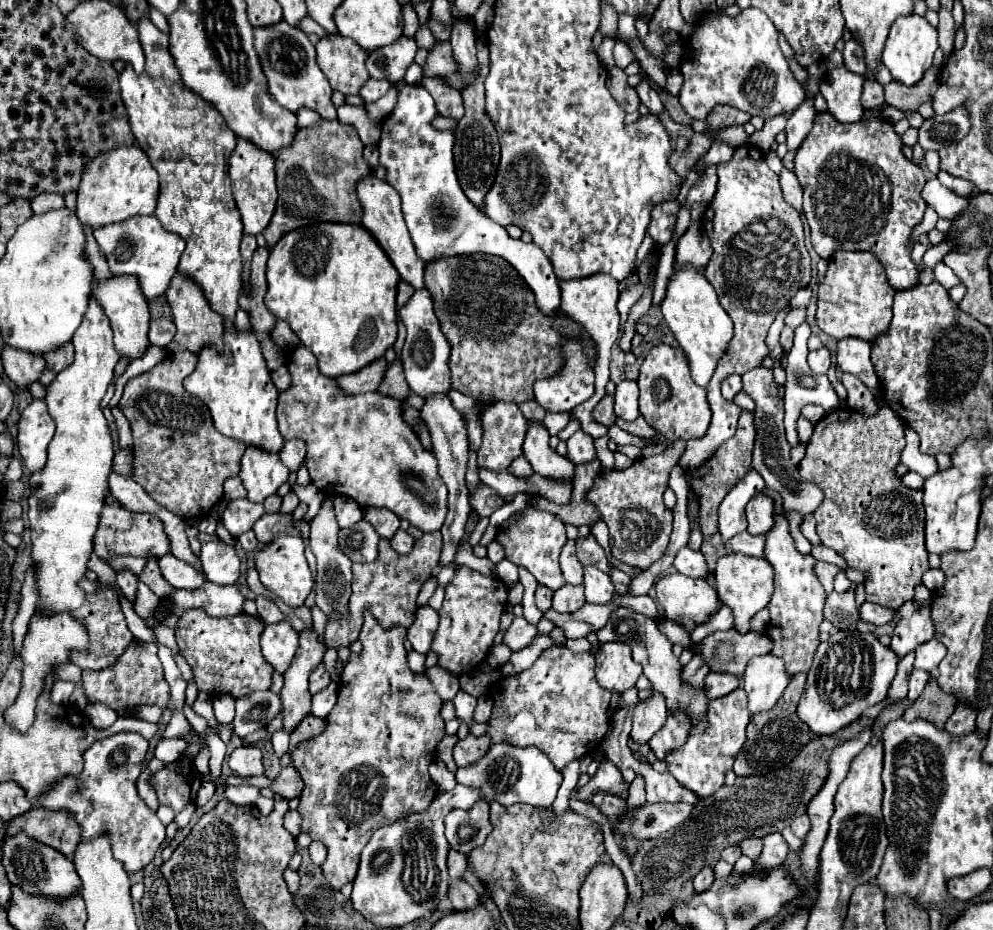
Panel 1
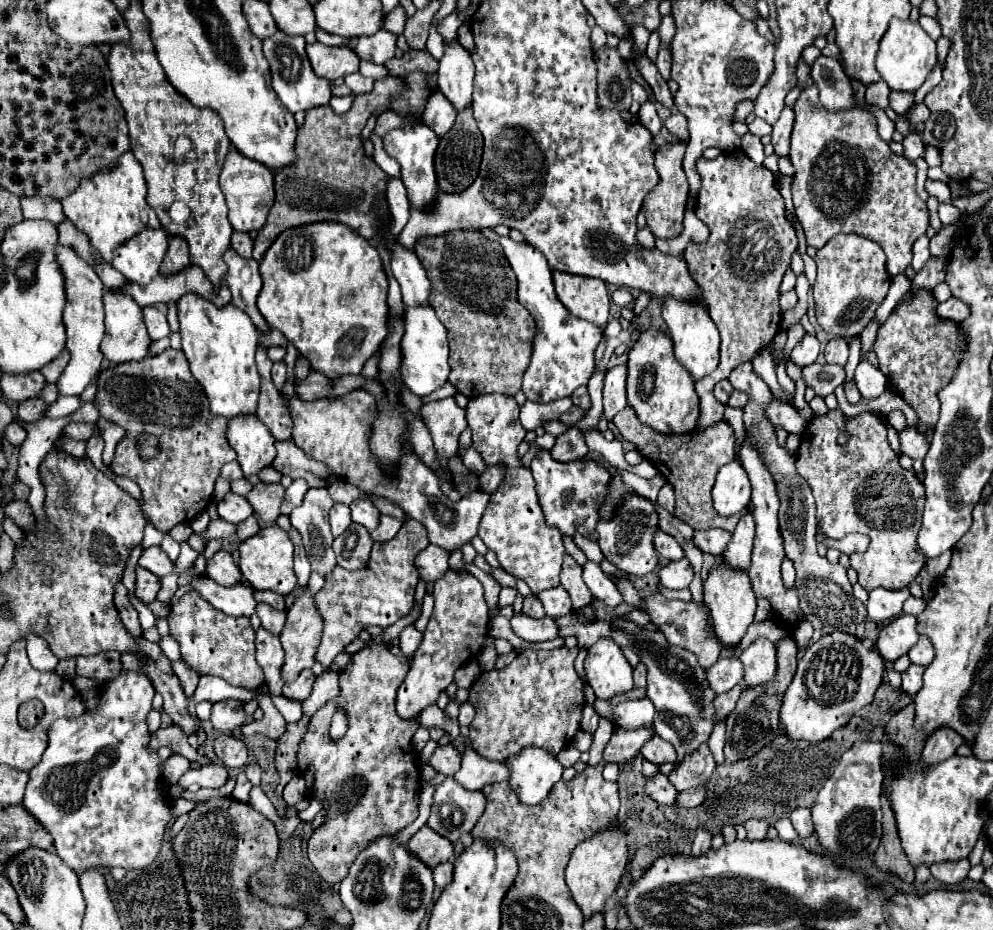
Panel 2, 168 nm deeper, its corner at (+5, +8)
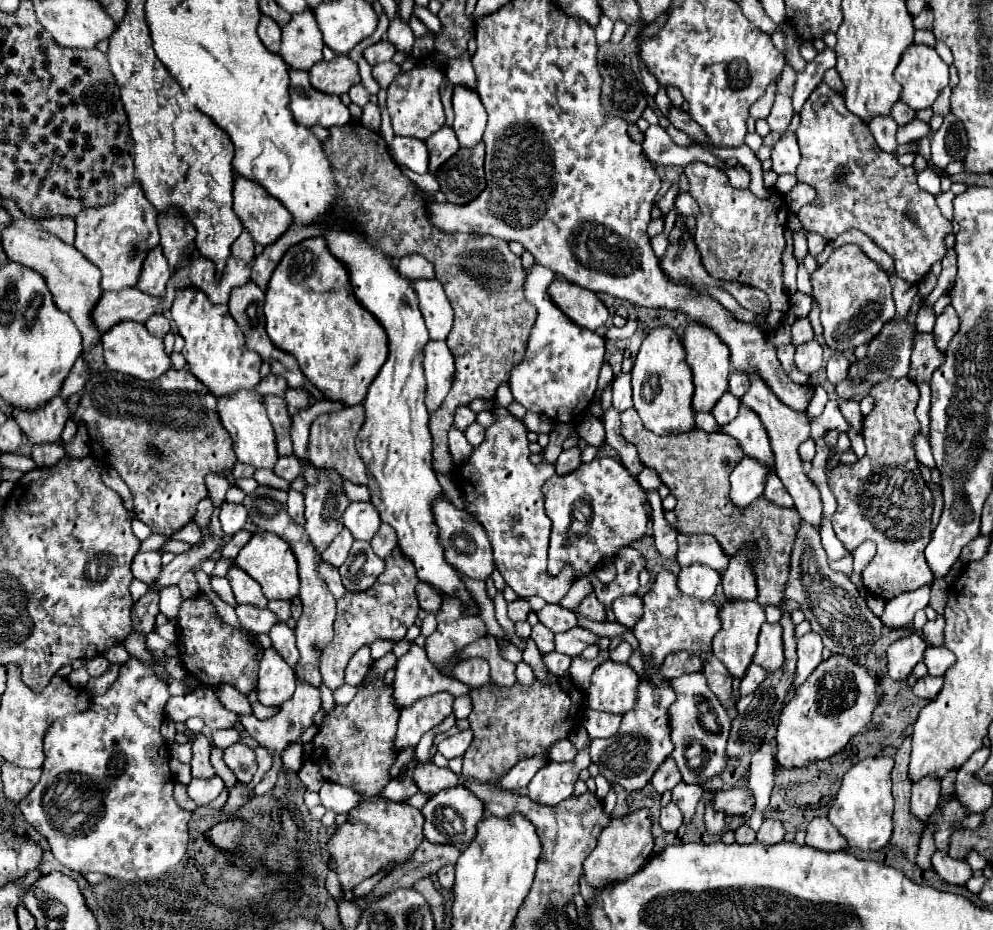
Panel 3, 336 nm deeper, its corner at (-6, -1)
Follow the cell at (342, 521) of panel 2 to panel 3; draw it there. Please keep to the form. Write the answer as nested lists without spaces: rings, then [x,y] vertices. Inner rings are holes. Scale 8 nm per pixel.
[[[341,530],[339,536],[337,536],[337,538],[327,546],[327,550],[321,554],[321,558],[323,558],[327,564],[331,564],[333,568],[339,568],[339,566],[345,562],[351,544],[353,544],[351,532]]]

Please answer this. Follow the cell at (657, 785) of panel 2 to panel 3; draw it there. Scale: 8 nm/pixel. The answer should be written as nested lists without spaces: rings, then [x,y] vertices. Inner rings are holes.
[[[669,802],[665,808],[661,808],[659,826],[665,832],[675,832],[681,826],[681,810],[677,808],[675,802]]]

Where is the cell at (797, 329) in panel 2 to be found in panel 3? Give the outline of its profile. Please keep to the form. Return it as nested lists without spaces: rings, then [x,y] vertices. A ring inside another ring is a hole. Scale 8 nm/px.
[[[805,316],[805,318],[797,318],[797,322],[791,326],[791,330],[793,330],[793,340],[791,340],[791,342],[793,342],[795,346],[799,346],[799,344],[809,342],[809,340],[815,338],[813,326],[811,326],[811,322],[809,322],[807,316]]]

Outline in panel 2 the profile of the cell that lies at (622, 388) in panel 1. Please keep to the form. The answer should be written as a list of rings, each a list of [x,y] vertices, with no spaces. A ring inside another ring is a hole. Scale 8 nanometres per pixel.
[[[614,367],[604,377],[604,415],[610,421],[618,411],[628,405],[626,401],[626,367]]]

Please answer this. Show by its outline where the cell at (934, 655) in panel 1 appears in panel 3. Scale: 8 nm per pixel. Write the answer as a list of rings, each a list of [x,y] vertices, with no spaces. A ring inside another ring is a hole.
[[[929,646],[925,652],[925,664],[931,676],[945,676],[945,672],[955,664],[955,654],[949,648]]]

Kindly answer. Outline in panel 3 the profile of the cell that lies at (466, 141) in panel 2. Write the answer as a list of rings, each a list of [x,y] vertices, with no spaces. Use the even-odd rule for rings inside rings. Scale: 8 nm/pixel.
[[[481,142],[471,150],[461,148],[437,170],[441,192],[447,196],[451,204],[467,204],[483,192],[485,188],[483,158],[485,144]]]

